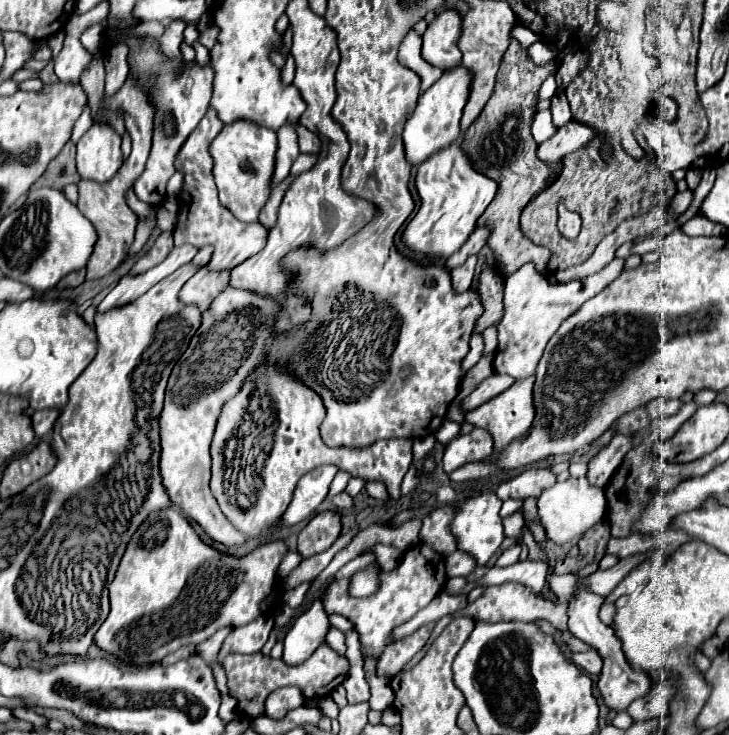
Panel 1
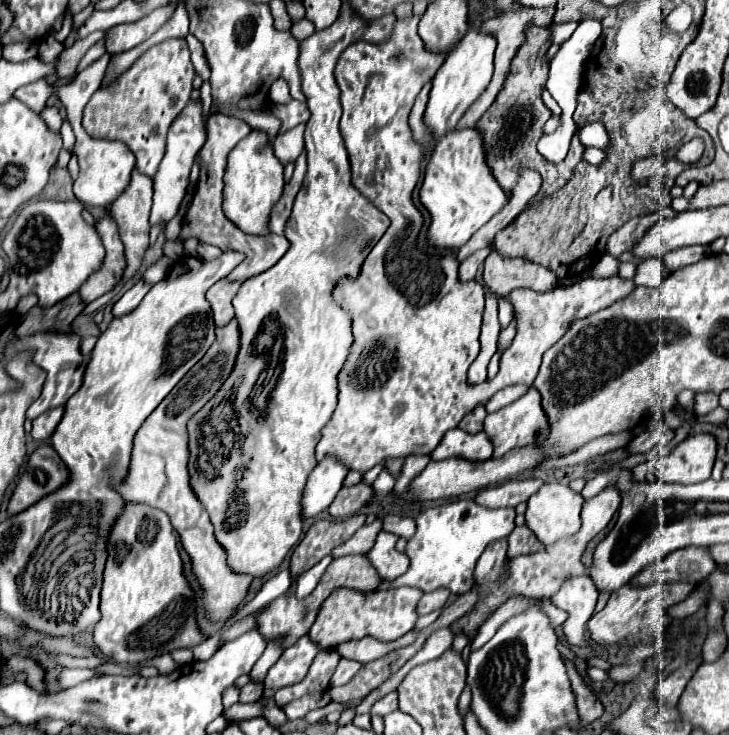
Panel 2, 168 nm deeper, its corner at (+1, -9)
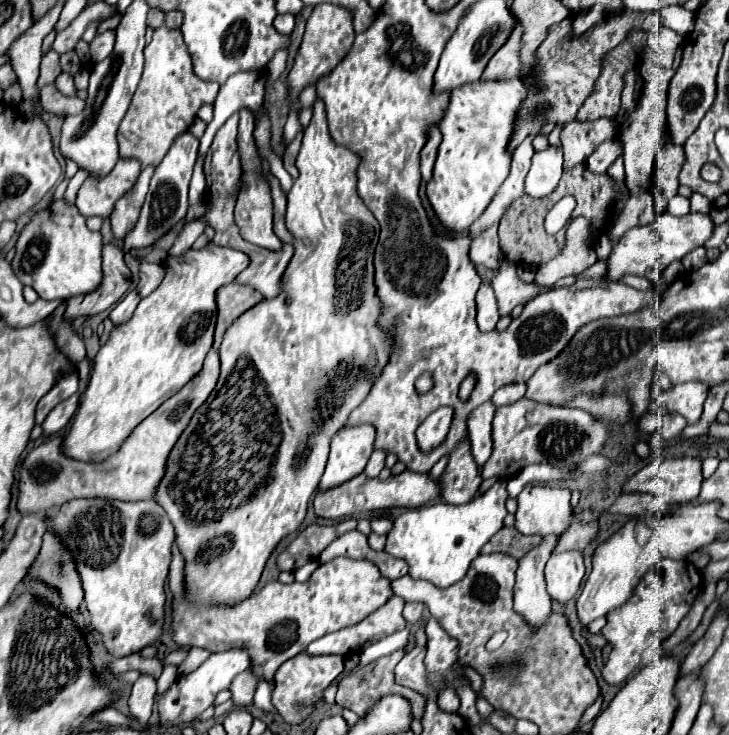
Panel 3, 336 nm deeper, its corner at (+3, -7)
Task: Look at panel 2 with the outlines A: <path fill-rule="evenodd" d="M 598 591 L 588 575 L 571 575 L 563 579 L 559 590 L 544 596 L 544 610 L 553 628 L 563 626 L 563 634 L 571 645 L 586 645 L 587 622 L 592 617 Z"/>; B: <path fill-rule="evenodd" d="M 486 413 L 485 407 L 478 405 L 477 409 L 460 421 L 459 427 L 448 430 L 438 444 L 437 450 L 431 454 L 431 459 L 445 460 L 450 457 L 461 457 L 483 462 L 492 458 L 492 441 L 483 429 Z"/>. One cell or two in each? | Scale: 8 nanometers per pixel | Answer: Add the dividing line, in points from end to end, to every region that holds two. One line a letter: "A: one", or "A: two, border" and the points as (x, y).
A: two, border (549, 596), (548, 599), (551, 603), (564, 610), (568, 616), (563, 625)
B: two, border (458, 427), (470, 433), (482, 429)

